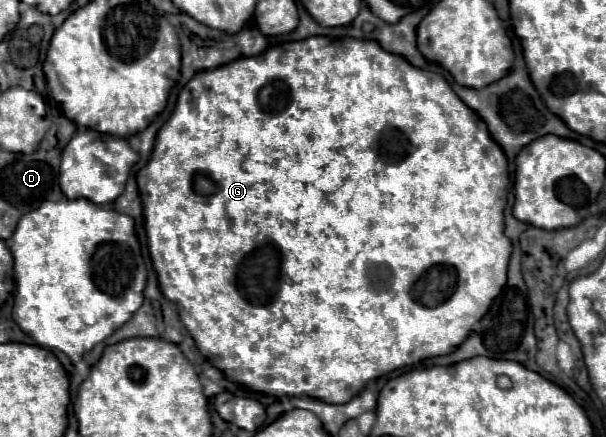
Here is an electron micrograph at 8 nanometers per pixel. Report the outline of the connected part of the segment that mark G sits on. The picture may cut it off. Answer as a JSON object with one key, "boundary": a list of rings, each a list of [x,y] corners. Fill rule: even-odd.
{"boundary":[[[313,36],[303,39],[303,41],[289,41],[276,45],[276,47],[269,47],[265,53],[261,53],[257,57],[241,57],[241,59],[221,65],[217,69],[199,71],[181,89],[169,121],[157,133],[151,161],[137,173],[137,185],[139,185],[139,195],[143,201],[143,213],[145,213],[145,231],[147,231],[147,241],[149,241],[149,253],[153,259],[153,267],[159,275],[159,285],[163,285],[161,291],[169,301],[177,303],[177,307],[181,311],[179,317],[181,317],[185,329],[189,331],[189,335],[195,339],[199,353],[203,357],[207,357],[219,371],[223,371],[227,375],[235,371],[235,377],[227,377],[227,379],[255,393],[271,395],[271,397],[307,395],[307,397],[321,399],[325,403],[351,401],[355,397],[355,393],[359,393],[367,381],[377,379],[389,371],[401,369],[405,365],[419,363],[429,357],[453,353],[453,349],[457,349],[467,339],[467,335],[471,333],[471,327],[489,311],[493,299],[501,293],[501,289],[507,281],[507,263],[509,263],[509,255],[511,255],[511,241],[505,237],[504,233],[504,209],[505,197],[507,197],[505,187],[508,184],[510,184],[508,162],[501,145],[497,145],[493,141],[493,137],[485,129],[485,123],[481,121],[481,117],[477,117],[477,113],[473,109],[469,109],[455,95],[451,85],[445,85],[445,81],[441,81],[439,73],[413,67],[403,57],[381,49],[381,45],[377,41],[351,37],[333,39],[333,37],[327,36]]]}

